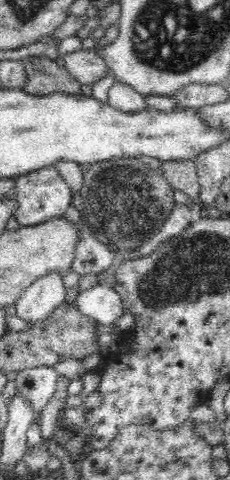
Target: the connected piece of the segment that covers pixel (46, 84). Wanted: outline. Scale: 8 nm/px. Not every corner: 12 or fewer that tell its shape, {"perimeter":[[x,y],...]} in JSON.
{"perimeter":[[24,59],[37,95],[80,97],[82,82],[50,59]]}

